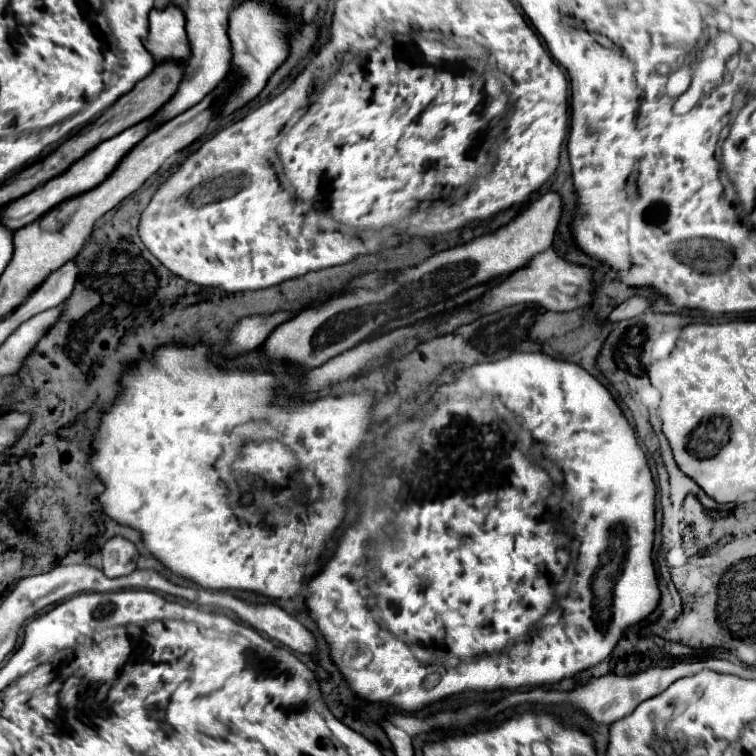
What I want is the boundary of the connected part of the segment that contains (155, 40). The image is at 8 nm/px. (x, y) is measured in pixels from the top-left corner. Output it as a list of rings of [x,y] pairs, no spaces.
[[[168,6],[164,10],[152,10],[148,28],[144,46],[148,46],[156,64],[160,60],[186,60],[190,56],[184,32],[184,14],[180,8]]]

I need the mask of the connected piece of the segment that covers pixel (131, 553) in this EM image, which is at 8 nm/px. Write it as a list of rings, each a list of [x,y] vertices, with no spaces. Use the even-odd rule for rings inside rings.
[[[114,536],[102,546],[102,560],[104,560],[104,574],[108,578],[126,576],[136,570],[138,550],[134,542],[122,536]]]

